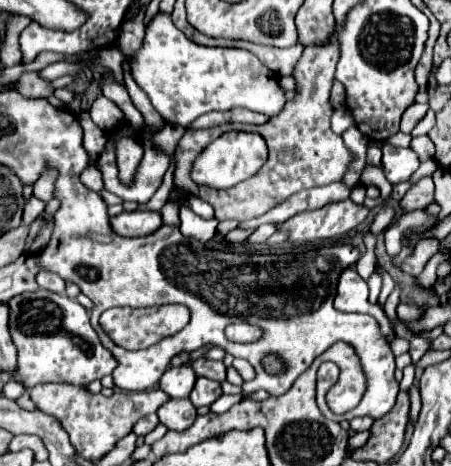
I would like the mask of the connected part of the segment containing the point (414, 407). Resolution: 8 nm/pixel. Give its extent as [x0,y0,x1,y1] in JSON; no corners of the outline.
[409,386,421,422]

